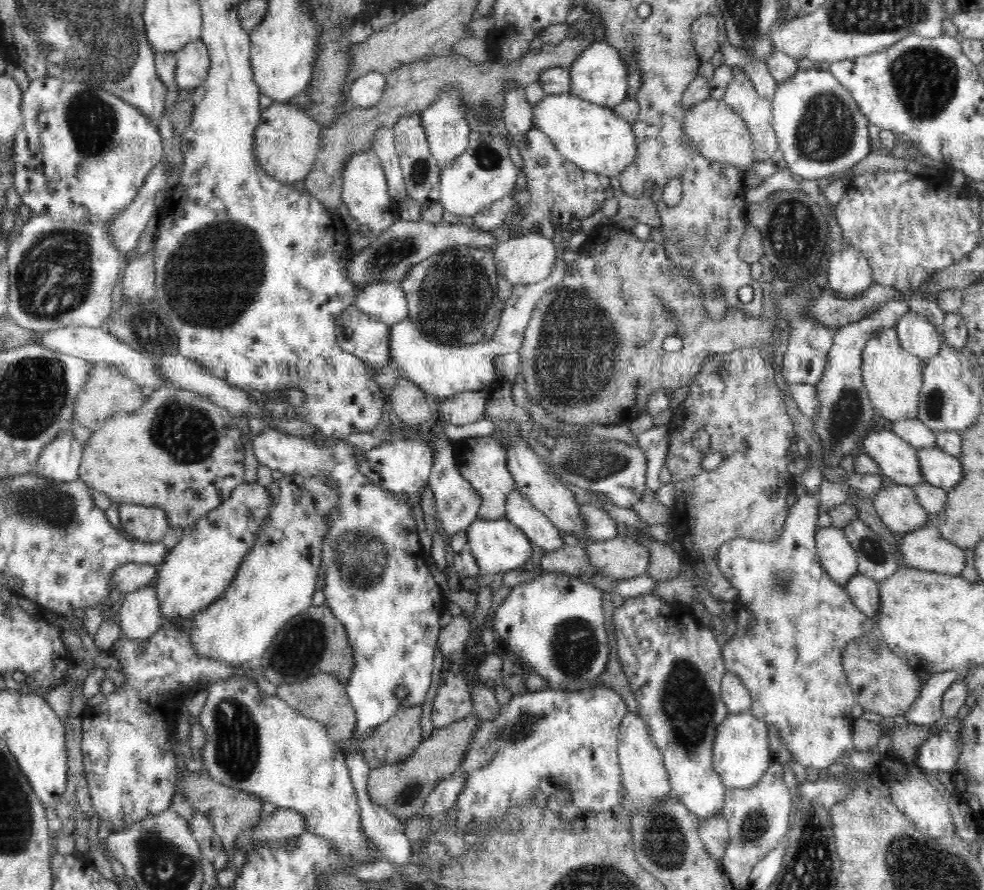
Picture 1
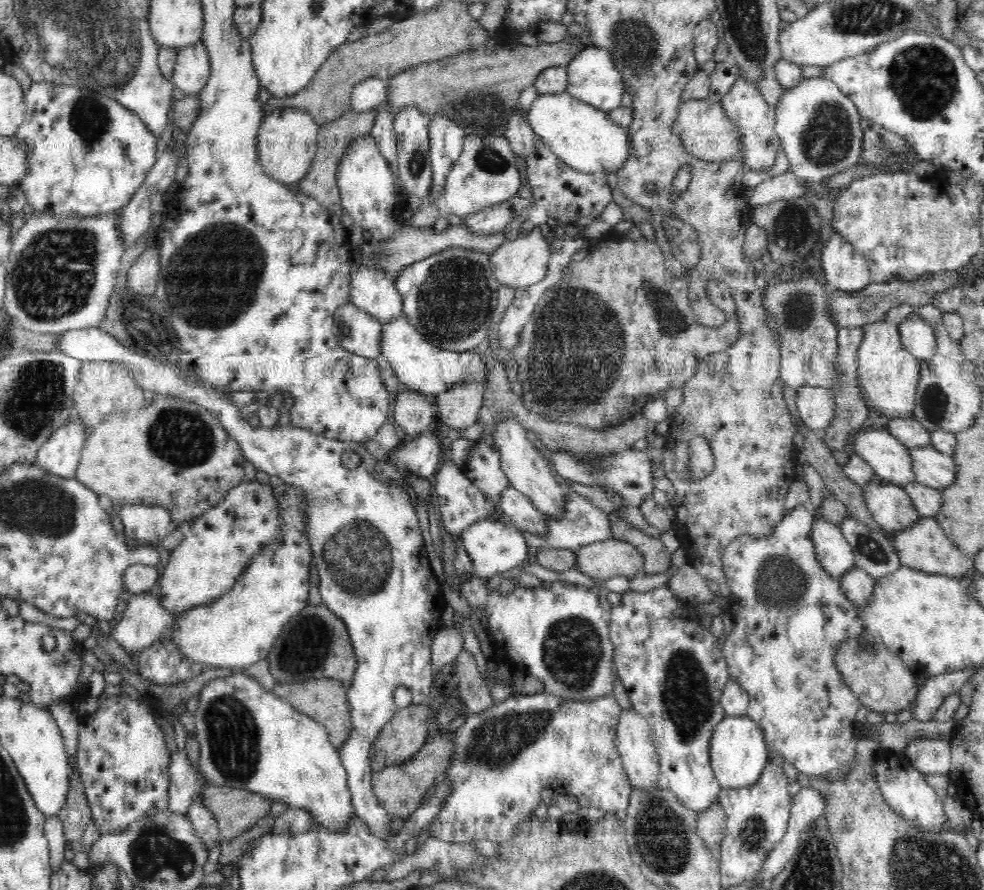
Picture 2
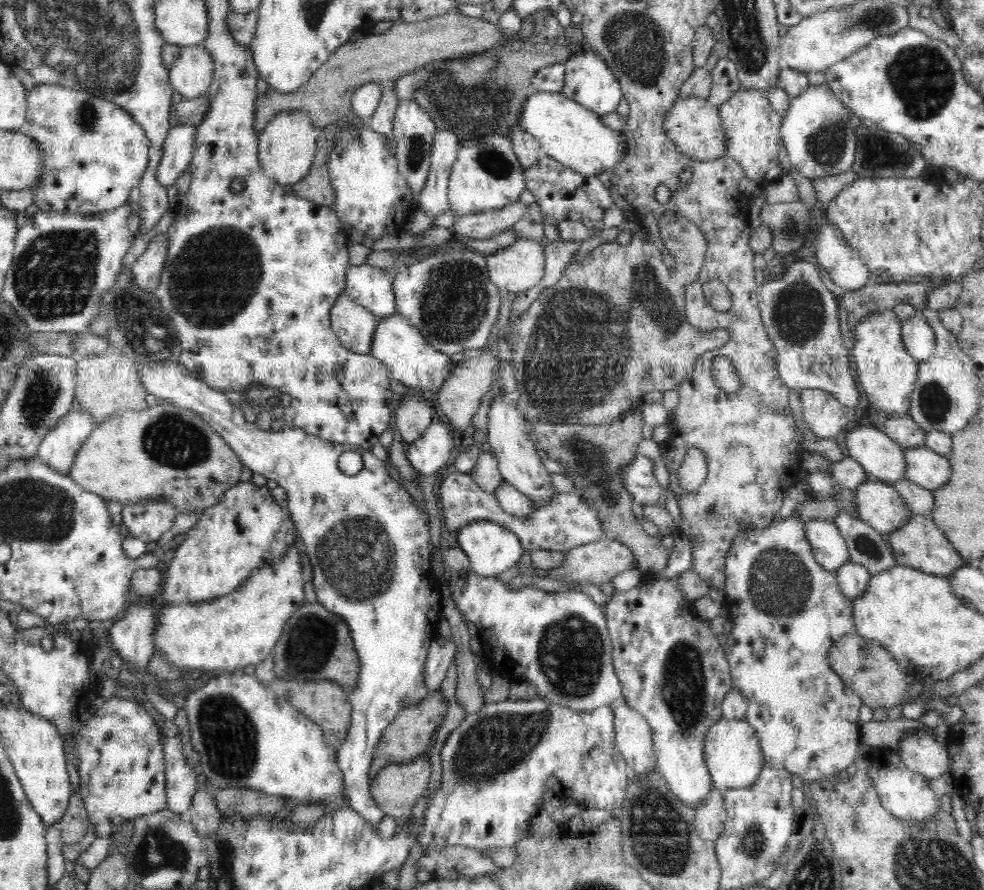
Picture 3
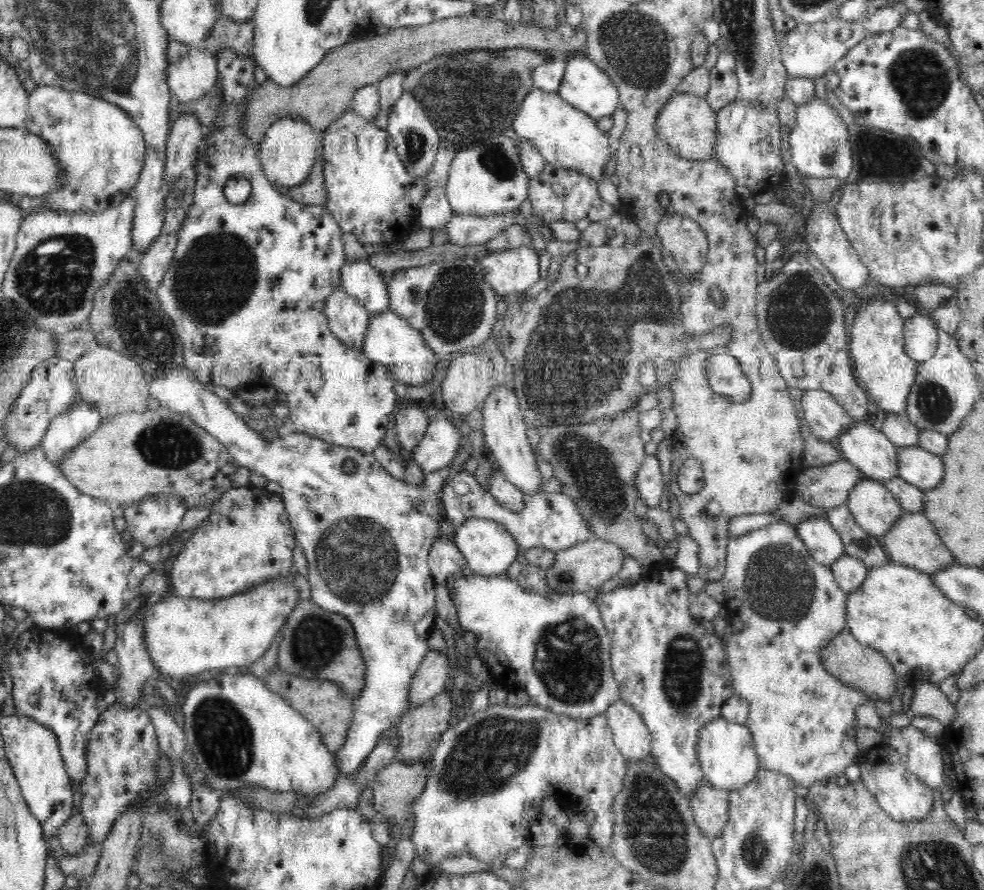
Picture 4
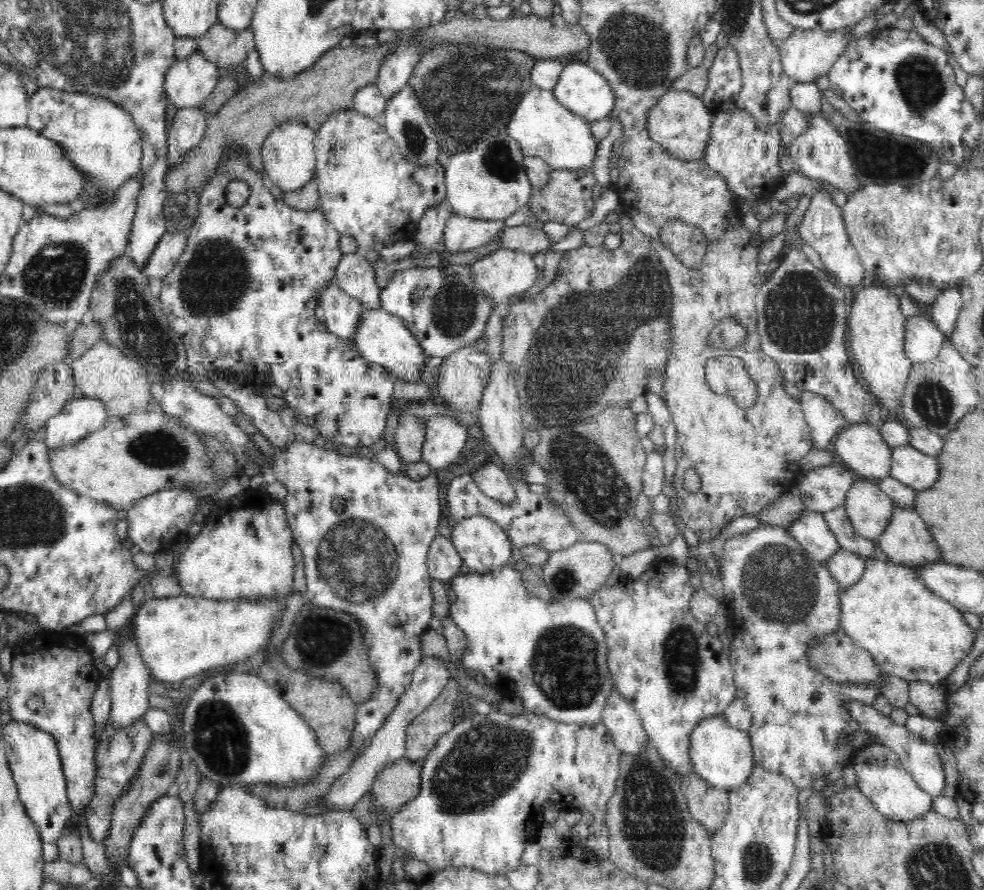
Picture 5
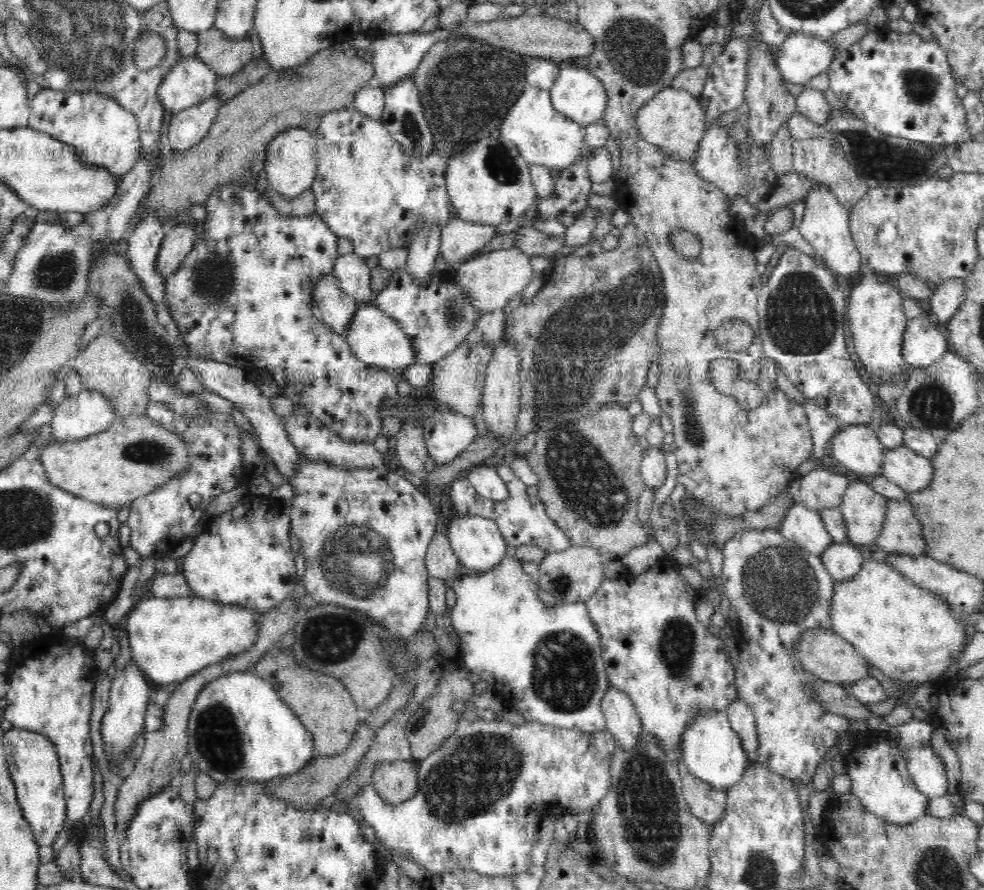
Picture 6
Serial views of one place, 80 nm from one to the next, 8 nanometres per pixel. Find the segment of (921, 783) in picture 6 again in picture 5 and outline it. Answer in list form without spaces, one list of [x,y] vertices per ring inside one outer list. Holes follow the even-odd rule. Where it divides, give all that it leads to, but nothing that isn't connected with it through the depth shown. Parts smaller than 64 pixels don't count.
[[[846,701],[845,709],[851,715],[854,726],[862,726],[866,732],[875,737],[875,742],[886,746],[894,751],[904,765],[904,769],[917,782],[917,785],[925,790],[930,796],[942,795],[942,790],[946,786],[945,771],[939,757],[934,741],[918,738],[914,736],[905,725],[897,725],[889,716],[882,715],[874,709],[872,705],[867,705],[858,701]]]

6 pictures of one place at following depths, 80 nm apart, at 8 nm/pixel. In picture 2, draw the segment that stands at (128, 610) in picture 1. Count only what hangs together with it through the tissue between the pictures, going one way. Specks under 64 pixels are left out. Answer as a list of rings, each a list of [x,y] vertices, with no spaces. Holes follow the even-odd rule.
[[[157,591],[140,592],[131,596],[122,609],[121,620],[113,623],[111,638],[116,640],[129,655],[136,654],[136,652],[144,652],[146,648],[150,648],[152,644],[165,636],[169,638],[174,626],[178,626],[176,620],[172,613],[164,609]]]

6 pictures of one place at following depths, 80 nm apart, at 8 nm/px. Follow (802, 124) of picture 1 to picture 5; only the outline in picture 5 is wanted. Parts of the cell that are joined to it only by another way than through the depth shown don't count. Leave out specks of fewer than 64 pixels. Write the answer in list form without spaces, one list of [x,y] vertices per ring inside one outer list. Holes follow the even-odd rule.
[[[820,110],[816,114],[812,114],[812,116],[808,115],[808,119],[810,119],[808,130],[796,136],[789,148],[793,171],[813,179],[826,181],[834,186],[836,190],[840,190],[846,196],[850,196],[852,192],[858,190],[858,186],[861,186],[861,184],[855,175],[848,145],[835,129],[835,126],[830,126],[829,120],[824,118],[823,112]]]

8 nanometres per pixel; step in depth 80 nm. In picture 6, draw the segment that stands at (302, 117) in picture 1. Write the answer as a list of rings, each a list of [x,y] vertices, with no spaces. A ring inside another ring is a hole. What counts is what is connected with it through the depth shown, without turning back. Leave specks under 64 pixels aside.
[[[288,128],[274,136],[267,147],[265,171],[269,188],[286,198],[300,196],[316,180],[317,141],[313,131],[305,128]]]

